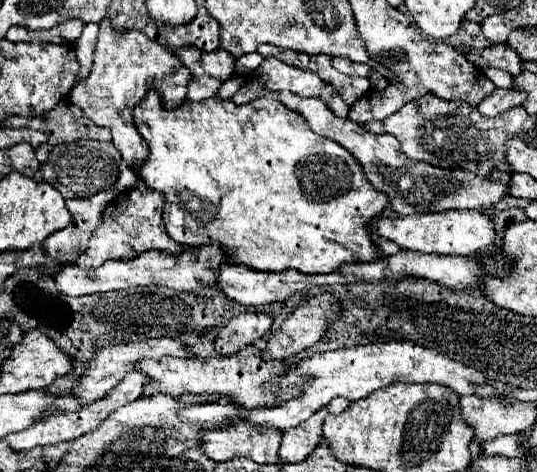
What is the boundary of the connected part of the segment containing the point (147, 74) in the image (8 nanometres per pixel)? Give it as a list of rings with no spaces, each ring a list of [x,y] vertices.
[[[104,19],[100,23],[92,71],[84,81],[72,87],[68,101],[76,105],[96,125],[110,127],[112,143],[120,151],[122,161],[128,167],[140,167],[148,159],[148,143],[142,139],[134,125],[134,107],[146,97],[150,89],[160,93],[164,109],[174,109],[182,105],[188,93],[188,77],[192,77],[188,73],[188,67],[174,51],[162,47],[160,43],[154,43],[136,29],[124,29],[116,33],[116,29],[108,25],[108,19]]]

